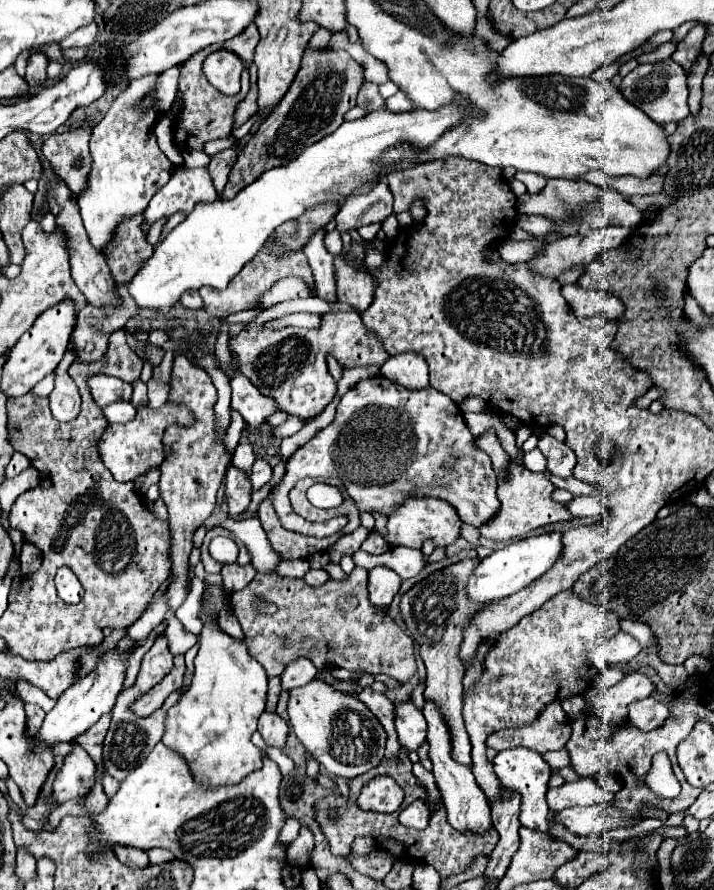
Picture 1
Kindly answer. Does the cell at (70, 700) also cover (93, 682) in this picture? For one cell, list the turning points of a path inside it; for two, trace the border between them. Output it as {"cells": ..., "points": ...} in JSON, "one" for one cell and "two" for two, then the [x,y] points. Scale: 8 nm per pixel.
{"cells":"one","points":[[88,683]]}

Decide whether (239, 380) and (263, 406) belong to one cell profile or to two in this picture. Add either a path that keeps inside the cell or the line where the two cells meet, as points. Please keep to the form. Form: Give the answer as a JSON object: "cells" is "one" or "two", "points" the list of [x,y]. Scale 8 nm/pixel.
{"cells":"one","points":[[255,397]]}

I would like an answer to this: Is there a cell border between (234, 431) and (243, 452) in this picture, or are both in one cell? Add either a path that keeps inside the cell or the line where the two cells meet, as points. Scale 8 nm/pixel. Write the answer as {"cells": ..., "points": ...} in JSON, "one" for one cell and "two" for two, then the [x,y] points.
{"cells":"two","points":[[232,455],[234,454],[234,449],[236,449],[236,445],[238,445],[238,443],[240,442],[240,435],[242,435],[242,431],[246,428]]}

